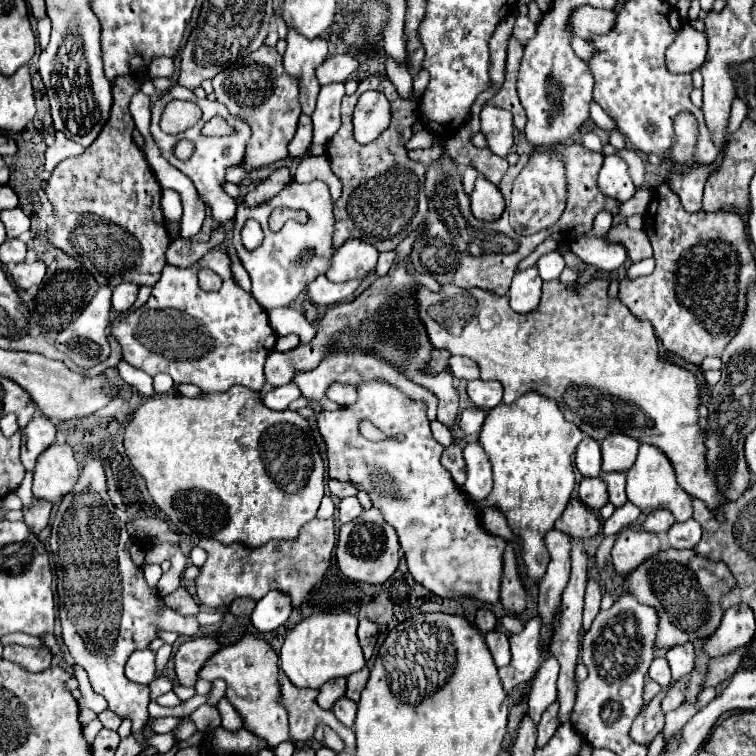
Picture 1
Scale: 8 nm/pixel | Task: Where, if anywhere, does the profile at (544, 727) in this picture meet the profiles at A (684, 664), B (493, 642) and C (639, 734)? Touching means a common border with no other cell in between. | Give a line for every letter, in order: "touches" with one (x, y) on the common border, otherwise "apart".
A: apart
B: apart
C: apart

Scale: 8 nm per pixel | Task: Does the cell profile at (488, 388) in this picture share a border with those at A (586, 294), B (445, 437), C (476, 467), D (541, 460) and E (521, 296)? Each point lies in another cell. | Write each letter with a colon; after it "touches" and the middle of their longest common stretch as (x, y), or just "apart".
A: touches (498, 381)
B: apart
C: apart
D: touches (494, 406)
E: apart

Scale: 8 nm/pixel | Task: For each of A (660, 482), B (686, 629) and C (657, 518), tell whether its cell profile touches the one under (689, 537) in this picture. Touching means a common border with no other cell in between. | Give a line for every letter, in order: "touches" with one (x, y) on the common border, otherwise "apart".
A: touches (683, 521)
B: touches (679, 548)
C: touches (668, 529)

